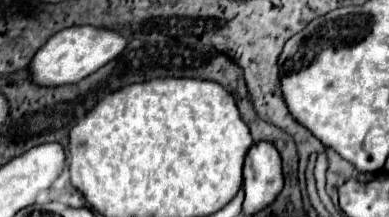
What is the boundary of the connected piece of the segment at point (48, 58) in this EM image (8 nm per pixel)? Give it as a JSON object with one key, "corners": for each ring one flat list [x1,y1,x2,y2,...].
{"corners":[[70,26,58,34,54,34,32,58,30,72,34,82,40,86,62,86,80,82,88,74,102,68,106,62,114,60,124,48,128,46,126,38,110,28,96,28,96,26]]}

